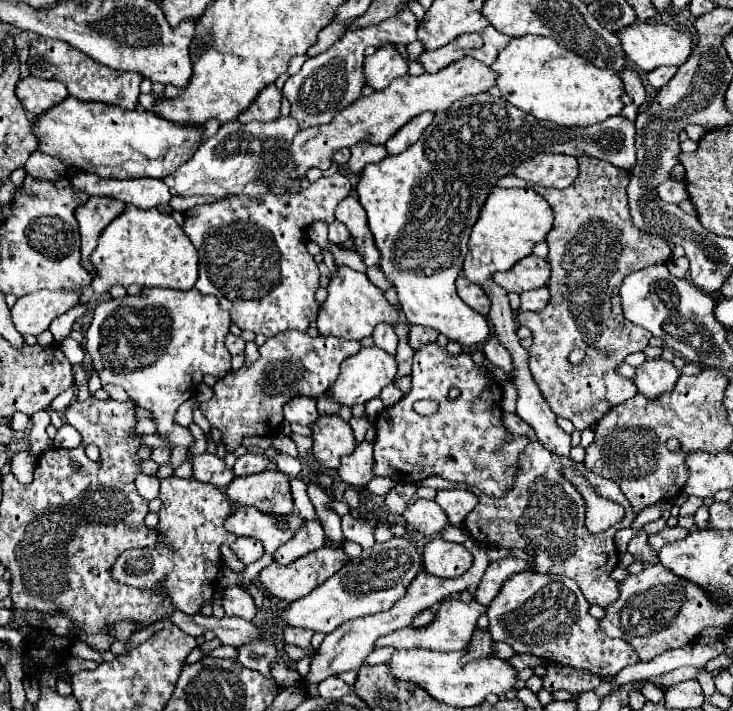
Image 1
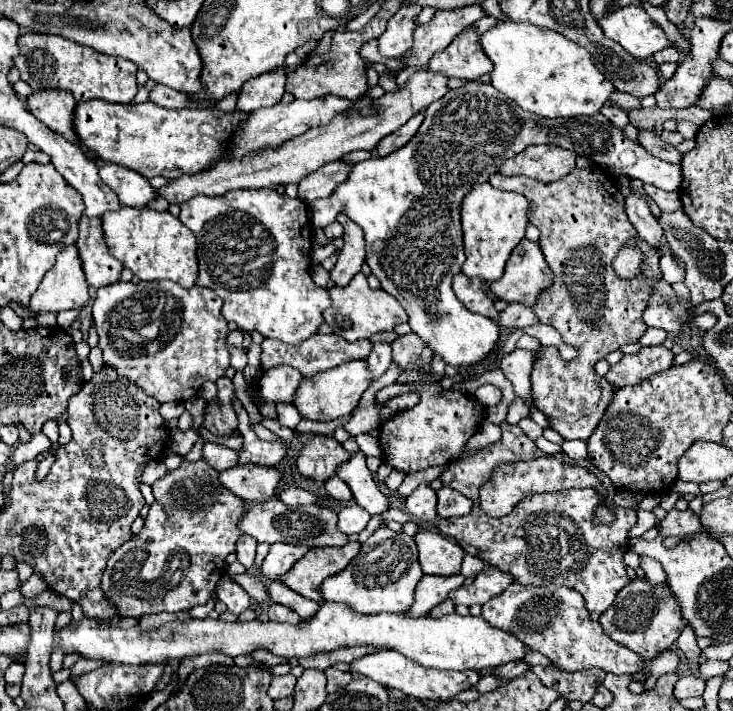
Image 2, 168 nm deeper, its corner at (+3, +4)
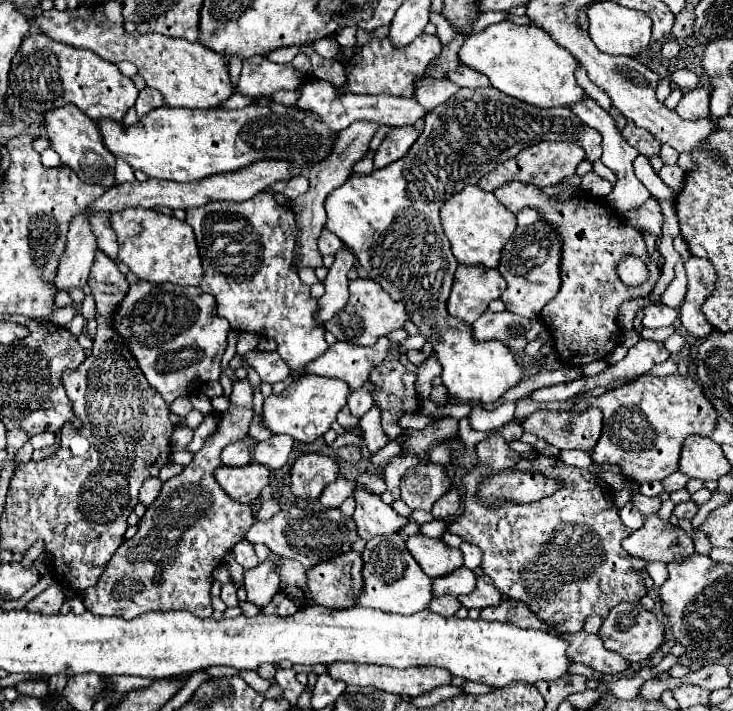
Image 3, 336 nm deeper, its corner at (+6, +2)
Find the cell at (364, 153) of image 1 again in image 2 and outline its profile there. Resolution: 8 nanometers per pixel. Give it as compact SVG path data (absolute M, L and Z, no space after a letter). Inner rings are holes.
M336 160L328 166L322 166L320 170L308 174L308 178L302 178L302 182L300 182L300 200L310 204L318 198L330 196L336 190L336 186L348 178L350 170L352 170L352 164Z

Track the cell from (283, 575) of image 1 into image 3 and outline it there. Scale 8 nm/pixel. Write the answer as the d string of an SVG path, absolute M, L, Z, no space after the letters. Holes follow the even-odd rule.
M349 550L331 560L319 562L307 570L307 586L315 604L329 608L349 608L353 606L353 596L361 590L361 554Z

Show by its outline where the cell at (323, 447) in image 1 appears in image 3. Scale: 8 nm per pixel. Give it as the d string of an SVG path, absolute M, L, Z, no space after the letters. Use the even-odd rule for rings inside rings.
M321 452L299 456L291 466L291 492L299 498L319 498L323 488L337 480L337 462Z

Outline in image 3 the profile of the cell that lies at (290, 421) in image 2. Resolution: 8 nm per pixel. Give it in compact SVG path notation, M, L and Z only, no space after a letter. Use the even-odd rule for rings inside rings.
M261 192L245 202L209 202L199 208L189 208L187 218L189 226L197 236L197 246L203 262L203 292L209 292L217 300L217 314L229 320L231 328L237 332L257 332L259 336L273 338L277 346L277 354L289 364L291 376L287 382L279 382L273 386L273 394L281 394L283 388L293 382L293 374L299 374L301 368L323 354L329 344L323 338L323 326L317 322L317 298L311 296L311 288L303 284L293 268L295 260L295 242L299 228L295 224L295 214L291 208L281 206L269 192Z

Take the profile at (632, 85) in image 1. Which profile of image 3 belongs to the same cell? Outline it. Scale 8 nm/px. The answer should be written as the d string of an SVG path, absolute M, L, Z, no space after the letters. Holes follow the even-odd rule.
M627 124L623 130L621 130L623 138L643 156L651 158L651 156L657 156L659 154L659 142L655 140L655 136L639 126L633 126L633 124Z

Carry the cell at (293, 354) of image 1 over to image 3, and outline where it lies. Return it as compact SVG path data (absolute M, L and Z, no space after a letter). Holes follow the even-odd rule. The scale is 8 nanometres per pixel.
M383 336L373 346L355 346L349 342L335 342L327 348L323 356L317 356L313 362L305 364L305 374L319 374L327 378L347 380L351 388L361 386L371 370L385 358L389 350L389 340Z

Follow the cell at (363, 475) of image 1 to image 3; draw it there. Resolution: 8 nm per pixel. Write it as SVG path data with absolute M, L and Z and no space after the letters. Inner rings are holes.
M355 488L353 496L357 502L353 520L357 524L357 534L363 540L379 534L393 534L407 524L407 518L399 516L389 504L381 500L381 496L371 494L363 488Z

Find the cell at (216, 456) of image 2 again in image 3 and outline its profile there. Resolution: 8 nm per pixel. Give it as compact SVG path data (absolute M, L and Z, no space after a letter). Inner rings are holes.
M233 442L227 444L221 452L223 466L245 466L251 460L251 448L247 442Z

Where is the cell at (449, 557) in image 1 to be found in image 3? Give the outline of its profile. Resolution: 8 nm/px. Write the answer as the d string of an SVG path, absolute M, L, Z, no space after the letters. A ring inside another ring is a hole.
M415 534L415 536L409 536L407 548L429 578L451 574L463 566L461 550L447 546L439 538L427 538L427 536Z

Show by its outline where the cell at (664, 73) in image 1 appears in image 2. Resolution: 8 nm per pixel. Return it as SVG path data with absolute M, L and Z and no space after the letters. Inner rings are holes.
M668 46L668 48L664 48L664 50L660 50L660 52L654 54L654 62L656 64L662 64L662 62L678 62L678 60L680 60L680 54L678 54L678 50L674 46Z

